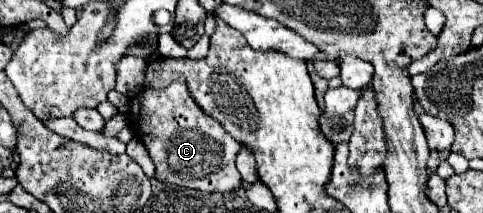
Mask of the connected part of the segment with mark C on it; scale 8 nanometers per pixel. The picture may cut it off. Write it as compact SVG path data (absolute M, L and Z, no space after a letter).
M182 78L166 88L144 88L136 94L130 100L128 122L134 138L146 146L156 164L156 180L200 192L232 192L240 188L242 176L234 162L242 144L220 122L200 110Z

